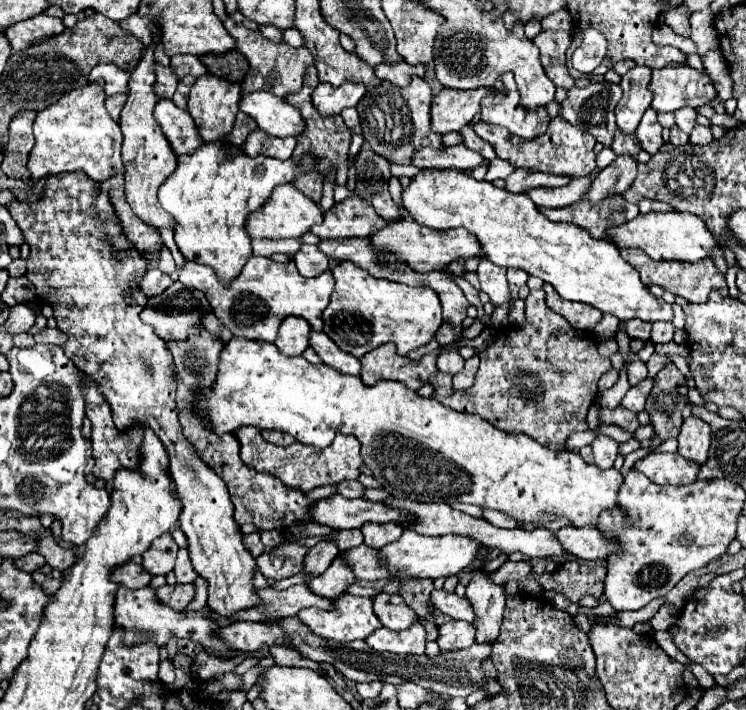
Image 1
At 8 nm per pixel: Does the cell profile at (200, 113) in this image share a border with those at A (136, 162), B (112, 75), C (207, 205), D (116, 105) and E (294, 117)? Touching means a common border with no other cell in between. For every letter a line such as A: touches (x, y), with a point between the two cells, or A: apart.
A: apart
B: apart
C: touches (214, 141)
D: apart
E: touches (239, 103)

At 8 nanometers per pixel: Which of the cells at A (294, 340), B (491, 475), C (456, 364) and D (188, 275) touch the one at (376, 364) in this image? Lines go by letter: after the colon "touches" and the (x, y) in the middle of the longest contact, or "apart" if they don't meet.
A: apart
B: touches (388, 380)
C: touches (436, 361)
D: apart

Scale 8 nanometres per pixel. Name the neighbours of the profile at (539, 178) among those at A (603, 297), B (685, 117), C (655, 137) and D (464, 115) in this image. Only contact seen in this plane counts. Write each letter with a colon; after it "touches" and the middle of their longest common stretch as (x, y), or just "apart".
A: touches (514, 191)
B: apart
C: apart
D: apart

